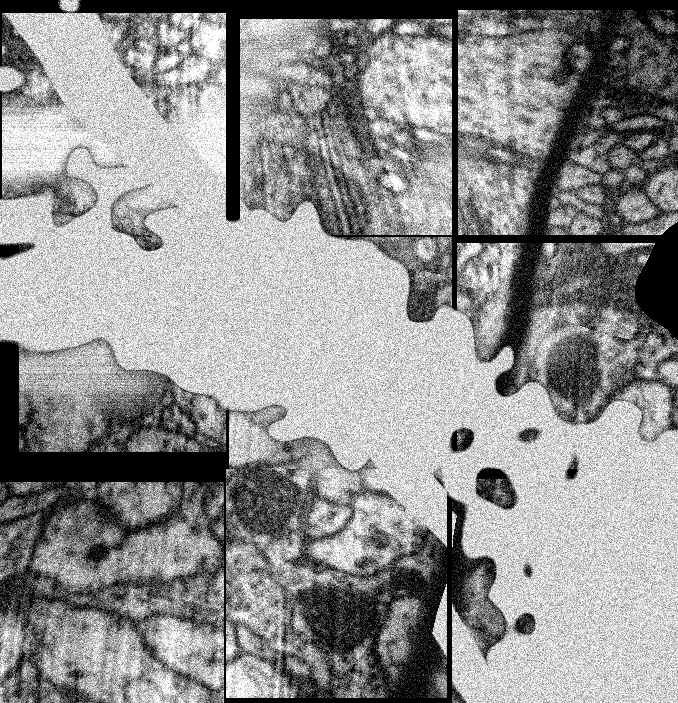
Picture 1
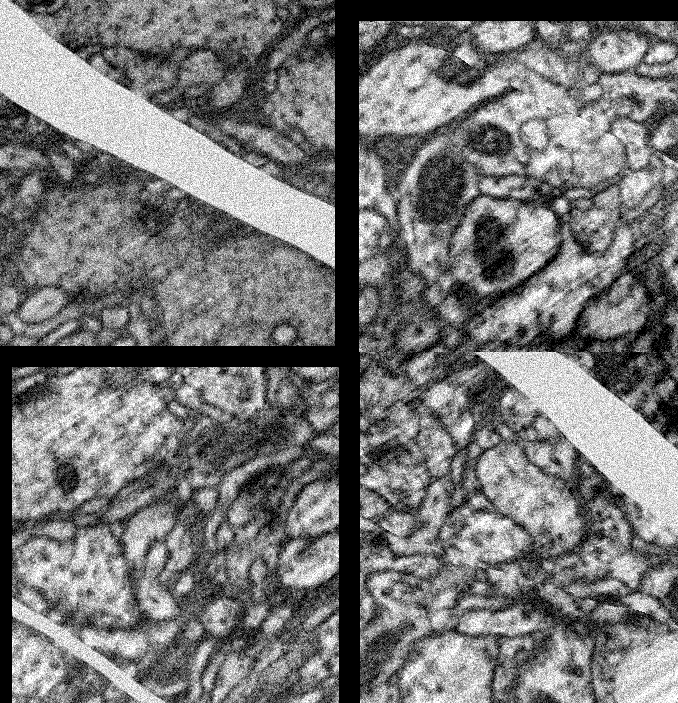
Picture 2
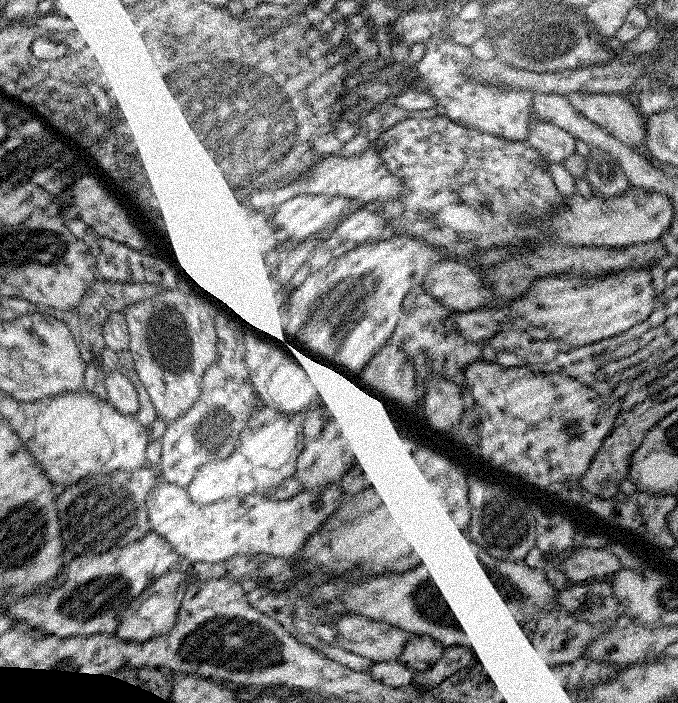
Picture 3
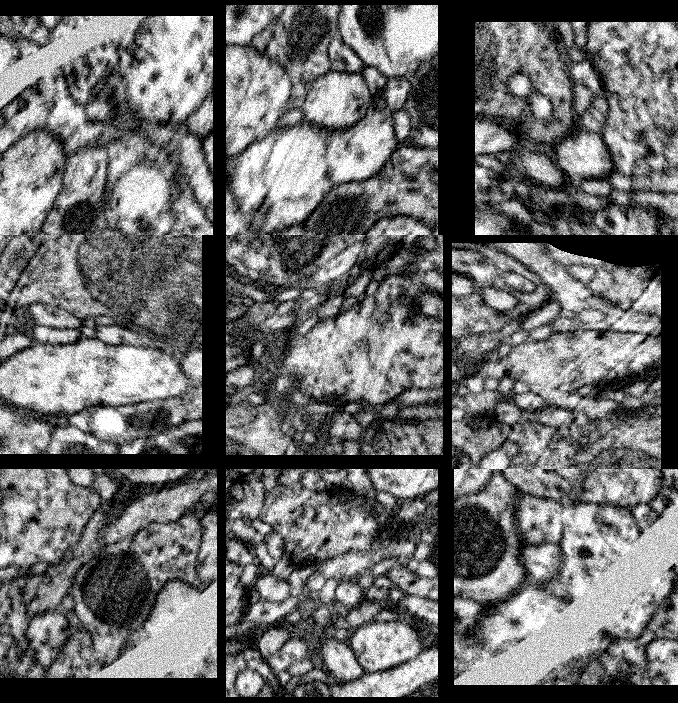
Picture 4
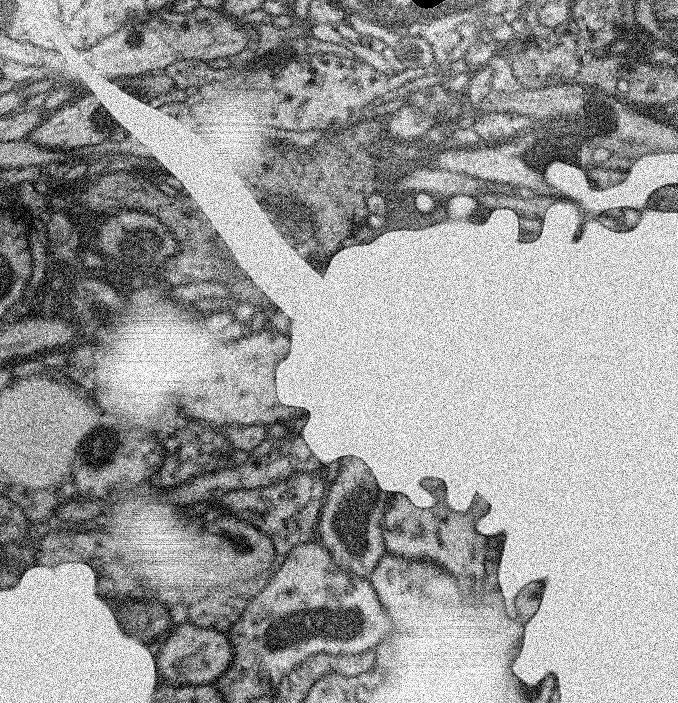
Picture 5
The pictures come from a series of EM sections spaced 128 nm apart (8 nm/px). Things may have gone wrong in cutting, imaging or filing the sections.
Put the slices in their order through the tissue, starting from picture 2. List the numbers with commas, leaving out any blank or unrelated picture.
2, 1, 4, 3, 5

